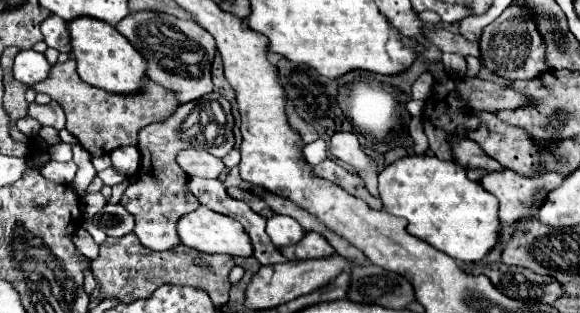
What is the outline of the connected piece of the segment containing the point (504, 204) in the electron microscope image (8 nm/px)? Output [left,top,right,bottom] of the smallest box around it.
[481,170,563,224]

